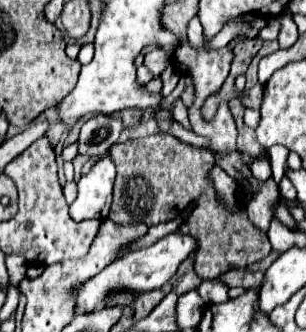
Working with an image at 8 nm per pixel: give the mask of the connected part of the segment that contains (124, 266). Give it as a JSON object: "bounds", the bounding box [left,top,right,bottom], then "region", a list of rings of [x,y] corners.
{"bounds":[76,231,198,313],"region":[[[176,231],[176,233],[162,237],[160,241],[152,243],[152,245],[148,245],[148,247],[130,251],[120,261],[114,261],[112,265],[108,265],[108,269],[104,269],[96,277],[92,277],[92,281],[88,281],[88,285],[84,285],[84,289],[80,289],[80,293],[76,293],[76,301],[80,301],[78,311],[90,313],[90,311],[102,309],[104,301],[108,299],[108,293],[112,289],[132,289],[134,293],[146,293],[146,291],[152,291],[156,287],[162,287],[170,277],[174,277],[180,263],[194,255],[196,247],[198,247],[198,243],[192,235],[184,235],[184,233]]]}

